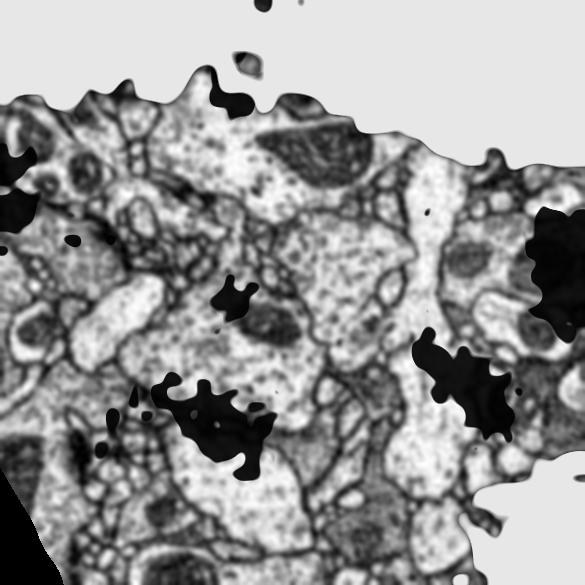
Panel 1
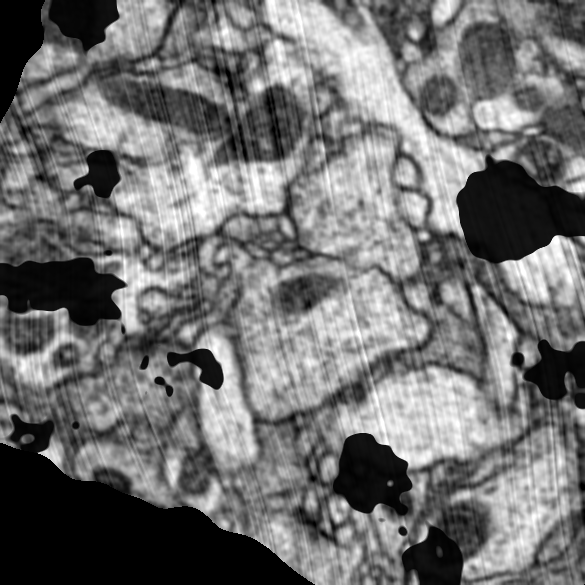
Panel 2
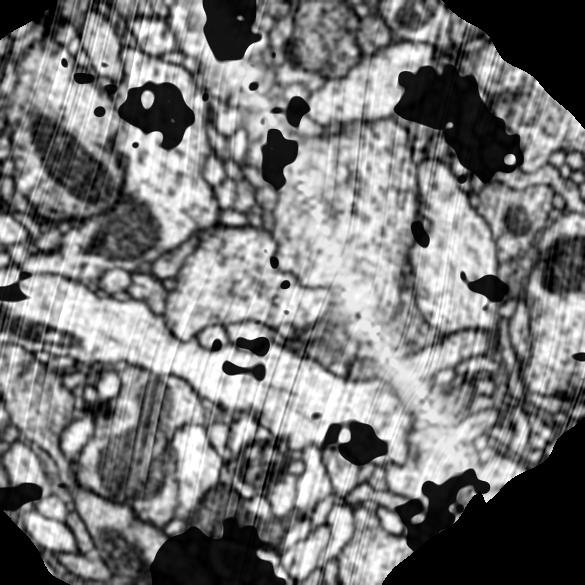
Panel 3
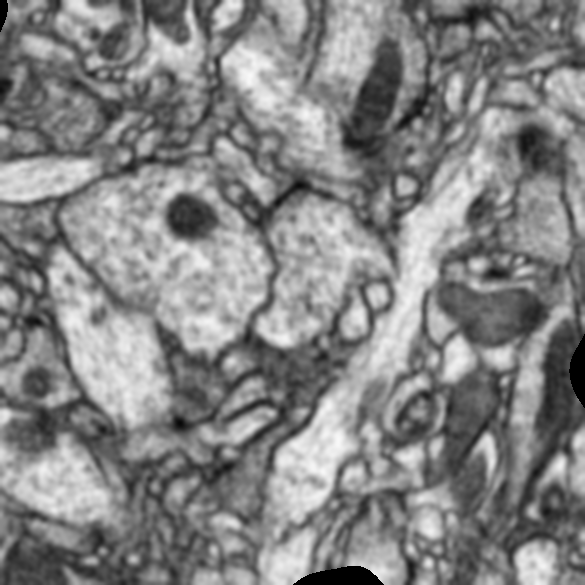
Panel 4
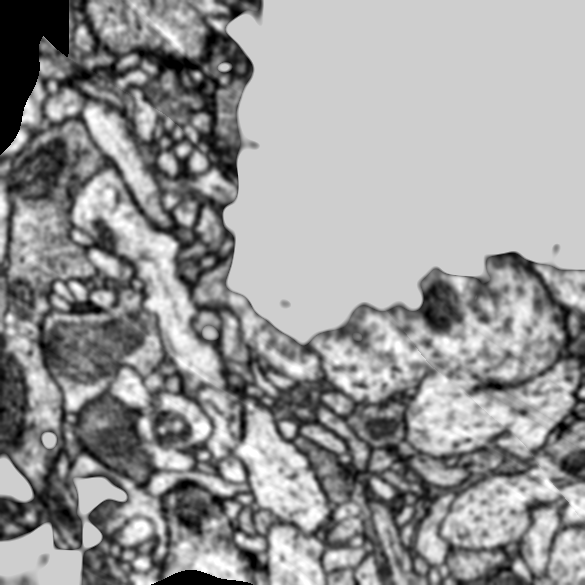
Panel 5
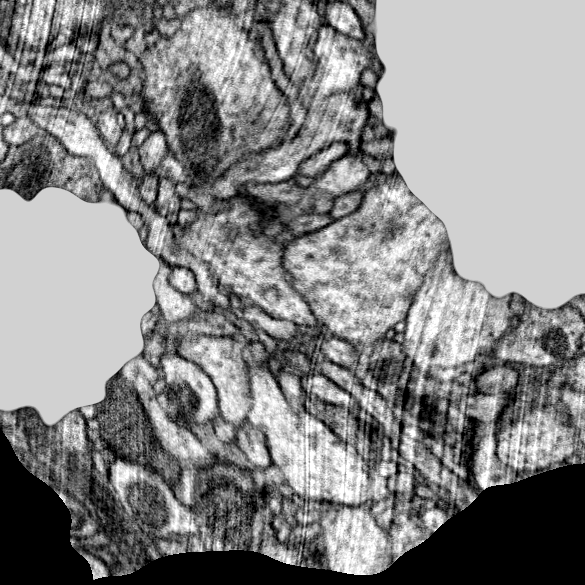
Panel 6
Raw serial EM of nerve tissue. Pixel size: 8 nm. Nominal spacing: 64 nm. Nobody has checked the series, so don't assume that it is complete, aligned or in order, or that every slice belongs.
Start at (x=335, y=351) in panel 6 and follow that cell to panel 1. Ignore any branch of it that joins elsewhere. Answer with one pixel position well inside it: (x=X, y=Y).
(x=328, y=393)

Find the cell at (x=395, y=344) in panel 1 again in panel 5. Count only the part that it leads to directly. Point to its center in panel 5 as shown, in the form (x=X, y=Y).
(x=230, y=346)

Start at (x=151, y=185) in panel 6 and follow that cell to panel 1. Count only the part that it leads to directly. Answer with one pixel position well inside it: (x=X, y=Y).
(x=389, y=179)

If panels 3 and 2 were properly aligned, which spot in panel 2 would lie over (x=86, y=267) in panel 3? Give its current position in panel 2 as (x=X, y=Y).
(x=294, y=84)

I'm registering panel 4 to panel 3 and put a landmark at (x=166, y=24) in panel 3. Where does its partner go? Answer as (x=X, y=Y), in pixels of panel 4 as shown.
(x=205, y=16)

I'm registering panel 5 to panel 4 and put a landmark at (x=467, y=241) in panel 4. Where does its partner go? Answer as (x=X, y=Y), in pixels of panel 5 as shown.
(x=113, y=269)

